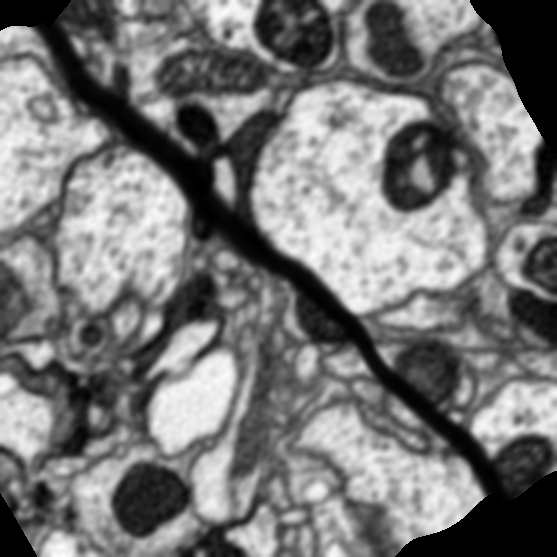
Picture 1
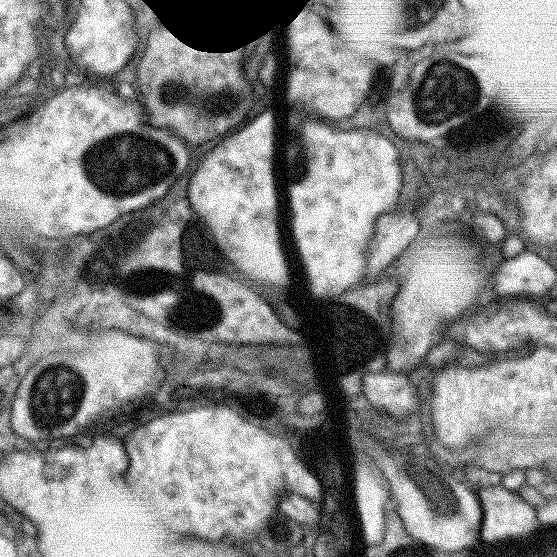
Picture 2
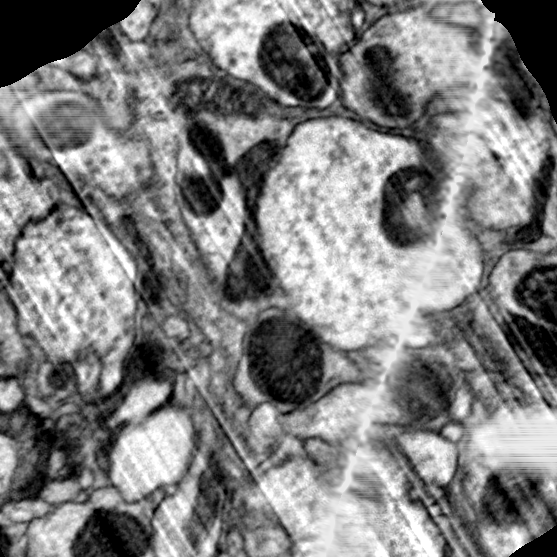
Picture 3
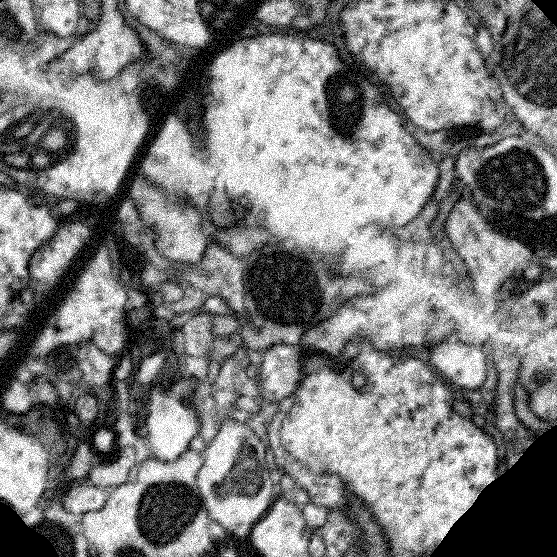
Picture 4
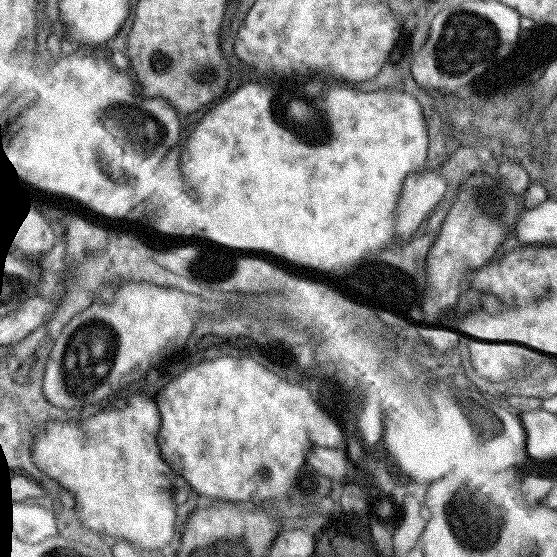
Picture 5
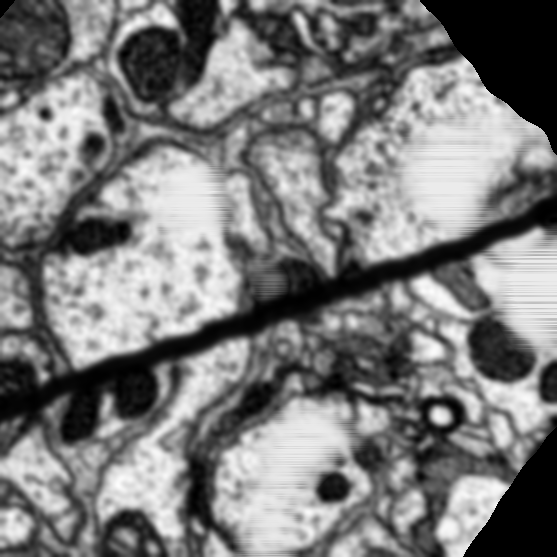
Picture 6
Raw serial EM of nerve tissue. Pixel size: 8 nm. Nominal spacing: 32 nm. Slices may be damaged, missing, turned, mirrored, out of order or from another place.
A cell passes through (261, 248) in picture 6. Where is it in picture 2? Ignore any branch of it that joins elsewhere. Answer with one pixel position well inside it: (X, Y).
(395, 231)

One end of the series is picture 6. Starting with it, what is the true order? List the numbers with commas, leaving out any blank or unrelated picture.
6, 4, 5, 2, 3, 1

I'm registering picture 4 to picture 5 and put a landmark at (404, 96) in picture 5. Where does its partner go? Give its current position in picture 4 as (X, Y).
(435, 166)

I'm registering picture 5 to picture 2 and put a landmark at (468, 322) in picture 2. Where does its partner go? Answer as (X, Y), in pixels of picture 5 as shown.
(492, 272)

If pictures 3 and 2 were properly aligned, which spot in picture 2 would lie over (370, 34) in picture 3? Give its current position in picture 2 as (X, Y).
(146, 86)

